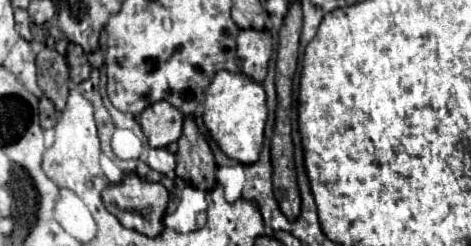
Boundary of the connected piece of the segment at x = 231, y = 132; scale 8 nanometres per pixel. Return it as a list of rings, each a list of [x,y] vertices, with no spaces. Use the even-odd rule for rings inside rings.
[[[217,72],[211,86],[205,92],[203,122],[219,148],[241,164],[253,164],[259,158],[263,146],[263,128],[267,120],[267,96],[259,82],[237,72]]]

